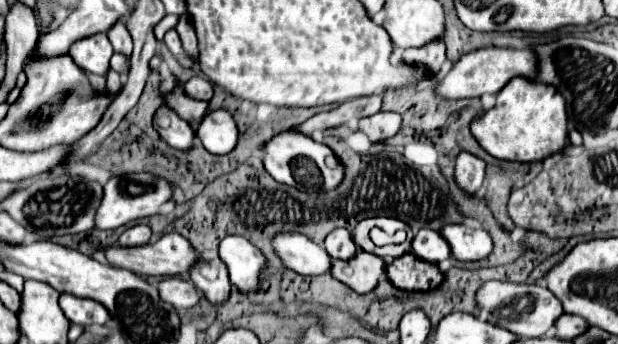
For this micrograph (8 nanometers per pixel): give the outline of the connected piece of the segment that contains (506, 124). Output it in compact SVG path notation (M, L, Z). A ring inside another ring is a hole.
M512 78L496 96L496 106L472 122L472 134L478 144L498 160L540 162L564 152L568 144L568 118L562 94L554 86Z

